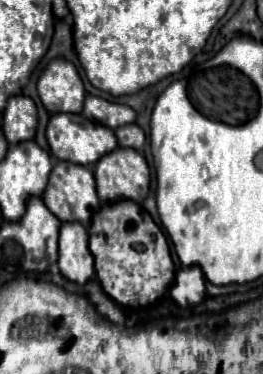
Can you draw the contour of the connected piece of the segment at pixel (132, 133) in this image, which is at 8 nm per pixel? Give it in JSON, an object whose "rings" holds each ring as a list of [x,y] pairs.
{"rings":[[[137,124],[131,126],[121,126],[119,130],[115,130],[117,142],[121,148],[133,148],[133,150],[141,150],[145,144],[145,134]]]}

